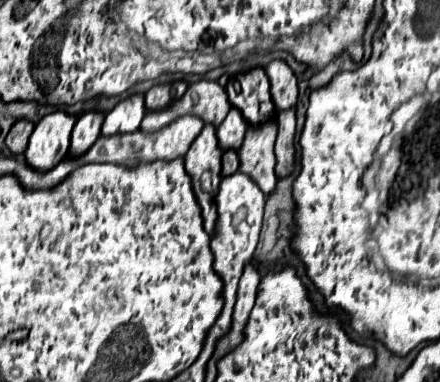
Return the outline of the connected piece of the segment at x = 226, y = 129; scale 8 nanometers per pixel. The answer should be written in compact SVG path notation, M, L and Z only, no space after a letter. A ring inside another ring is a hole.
M230 110L226 120L216 128L216 136L218 136L218 144L222 150L238 150L242 140L244 140L244 134L248 130L248 124L246 120L242 118L240 112L234 112Z

